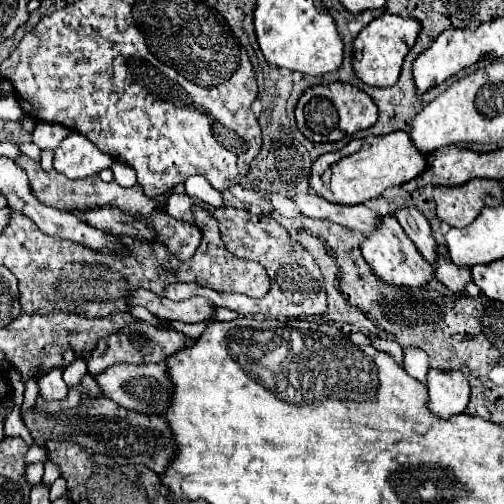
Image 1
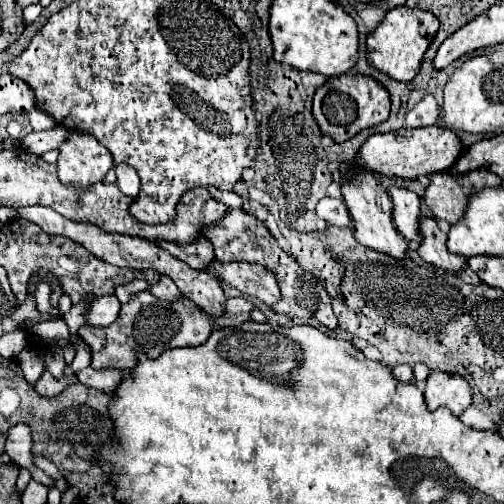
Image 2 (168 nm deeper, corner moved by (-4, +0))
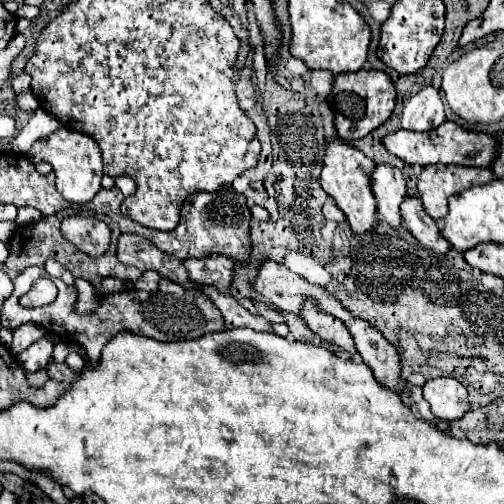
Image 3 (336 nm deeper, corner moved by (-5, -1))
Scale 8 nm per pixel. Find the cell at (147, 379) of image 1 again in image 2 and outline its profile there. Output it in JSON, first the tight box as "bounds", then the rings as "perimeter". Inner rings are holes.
{"bounds":[77,369,129,393],"perimeter":[[[83,369],[77,373],[77,379],[83,381],[83,385],[87,387],[93,387],[97,391],[103,391],[103,393],[115,393],[119,383],[123,381],[123,377],[129,375],[127,371],[119,371],[119,369]]]}

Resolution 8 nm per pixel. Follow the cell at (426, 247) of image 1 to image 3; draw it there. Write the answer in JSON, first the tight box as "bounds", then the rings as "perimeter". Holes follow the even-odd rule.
{"bounds":[370,164,406,228],"perimeter":[[[378,164],[372,170],[370,180],[378,212],[388,220],[388,224],[398,228],[402,224],[400,200],[404,200],[406,196],[406,180],[402,172],[390,164]]]}

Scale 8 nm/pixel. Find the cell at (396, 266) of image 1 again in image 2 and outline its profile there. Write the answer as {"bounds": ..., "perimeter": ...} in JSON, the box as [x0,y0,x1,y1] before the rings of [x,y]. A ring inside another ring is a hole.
{"bounds":[341,167,409,259],"perimeter":[[[353,167],[349,179],[341,183],[341,191],[349,207],[351,219],[355,223],[355,239],[377,253],[385,253],[393,259],[405,259],[409,255],[409,241],[403,235],[399,235],[399,231],[395,229],[391,217],[391,199],[387,191],[377,183],[377,179],[369,171],[359,171]]]}

